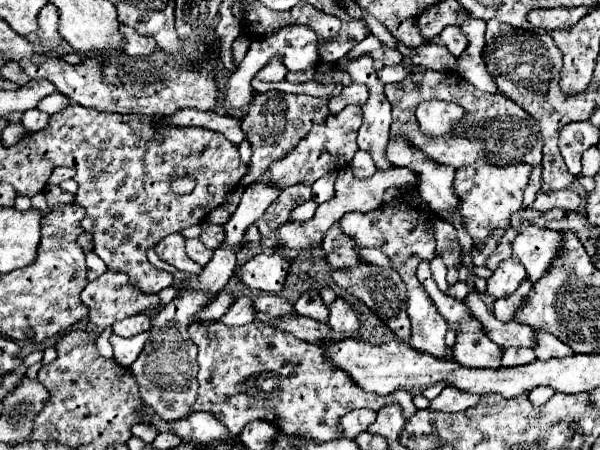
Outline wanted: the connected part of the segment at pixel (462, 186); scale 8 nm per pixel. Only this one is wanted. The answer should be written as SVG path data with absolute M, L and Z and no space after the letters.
M476 162L472 166L464 166L456 170L456 194L460 198L460 214L464 218L464 224L468 232L472 232L474 242L482 242L492 234L492 230L508 228L510 214L522 208L522 194L528 186L532 166L528 164L516 164L498 168L488 162Z

